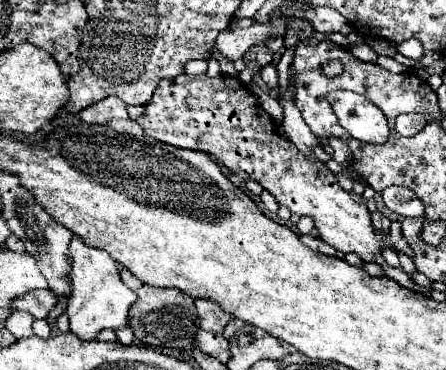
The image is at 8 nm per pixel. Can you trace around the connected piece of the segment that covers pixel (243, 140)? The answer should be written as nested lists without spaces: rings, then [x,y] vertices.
[[[179,74],[175,78],[163,78],[159,82],[151,102],[147,104],[147,112],[137,118],[139,126],[145,130],[147,136],[177,146],[177,148],[189,148],[189,150],[201,150],[215,160],[221,160],[233,174],[237,174],[241,180],[255,178],[261,182],[265,190],[269,190],[279,204],[287,206],[291,212],[299,216],[313,216],[315,226],[319,230],[319,236],[331,244],[335,250],[343,254],[357,254],[365,262],[375,262],[377,256],[383,254],[385,248],[393,248],[391,234],[389,232],[377,232],[371,224],[371,214],[363,202],[363,196],[355,192],[343,190],[335,174],[329,172],[329,168],[321,162],[311,162],[307,160],[293,142],[283,140],[277,130],[273,118],[259,106],[257,98],[249,92],[245,84],[241,84],[233,76],[189,76],[189,74]]]

